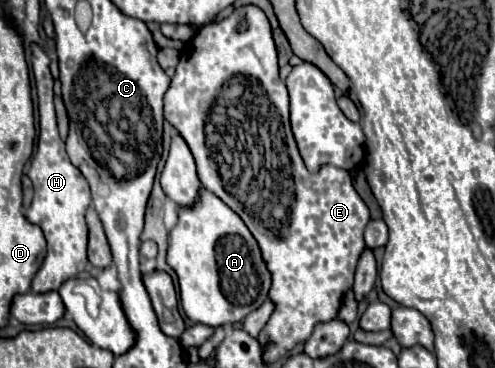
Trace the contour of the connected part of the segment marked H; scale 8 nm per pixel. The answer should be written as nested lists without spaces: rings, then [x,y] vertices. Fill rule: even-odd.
[[[31,44],[31,68],[37,84],[41,130],[39,130],[37,154],[33,156],[31,168],[27,172],[27,176],[33,182],[35,196],[33,196],[33,204],[25,212],[25,218],[33,224],[39,224],[39,228],[47,238],[47,256],[33,278],[33,288],[31,288],[37,294],[45,294],[51,290],[59,290],[59,286],[65,280],[77,276],[87,266],[85,212],[91,206],[91,194],[89,194],[89,184],[85,182],[83,174],[69,162],[69,156],[65,152],[65,142],[59,138],[55,108],[53,108],[53,76],[49,72],[49,56],[37,44]]]

